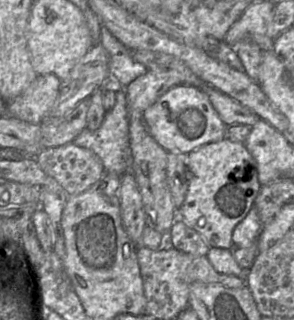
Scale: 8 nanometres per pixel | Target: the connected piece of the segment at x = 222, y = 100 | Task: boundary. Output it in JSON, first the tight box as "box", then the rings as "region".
{"box":[199,85,260,127],"region":[[[208,85],[199,89],[205,92],[219,117],[227,126],[241,124],[251,127],[260,119],[251,109],[219,90]]]}

